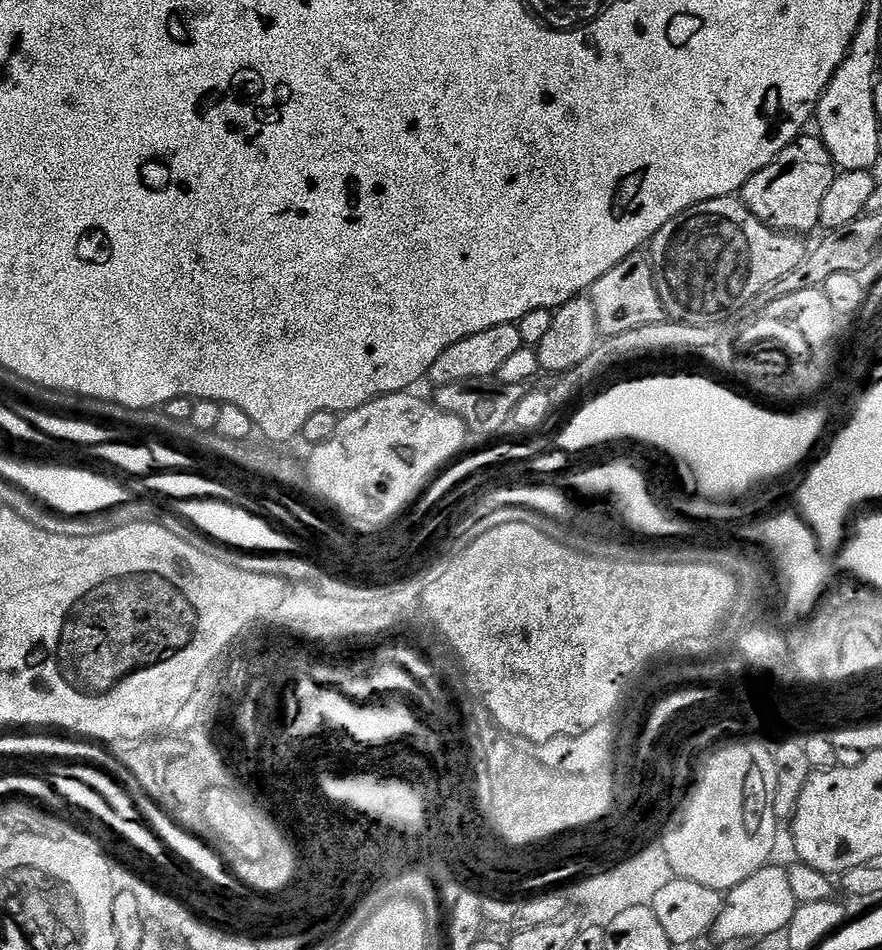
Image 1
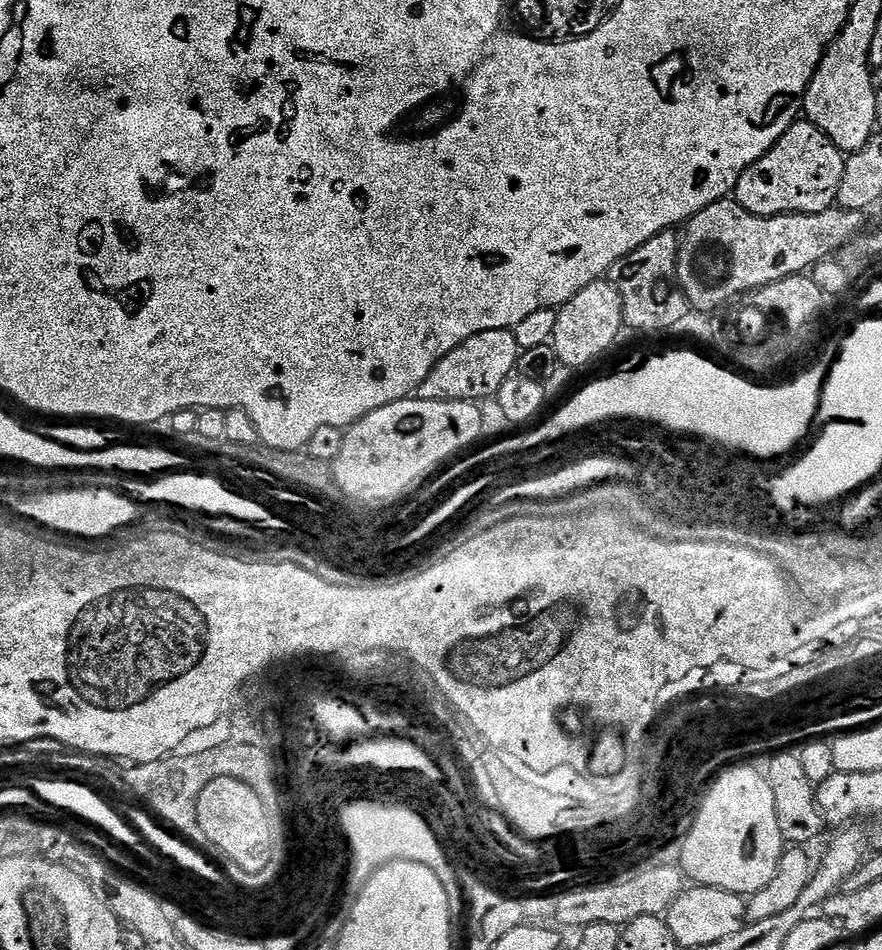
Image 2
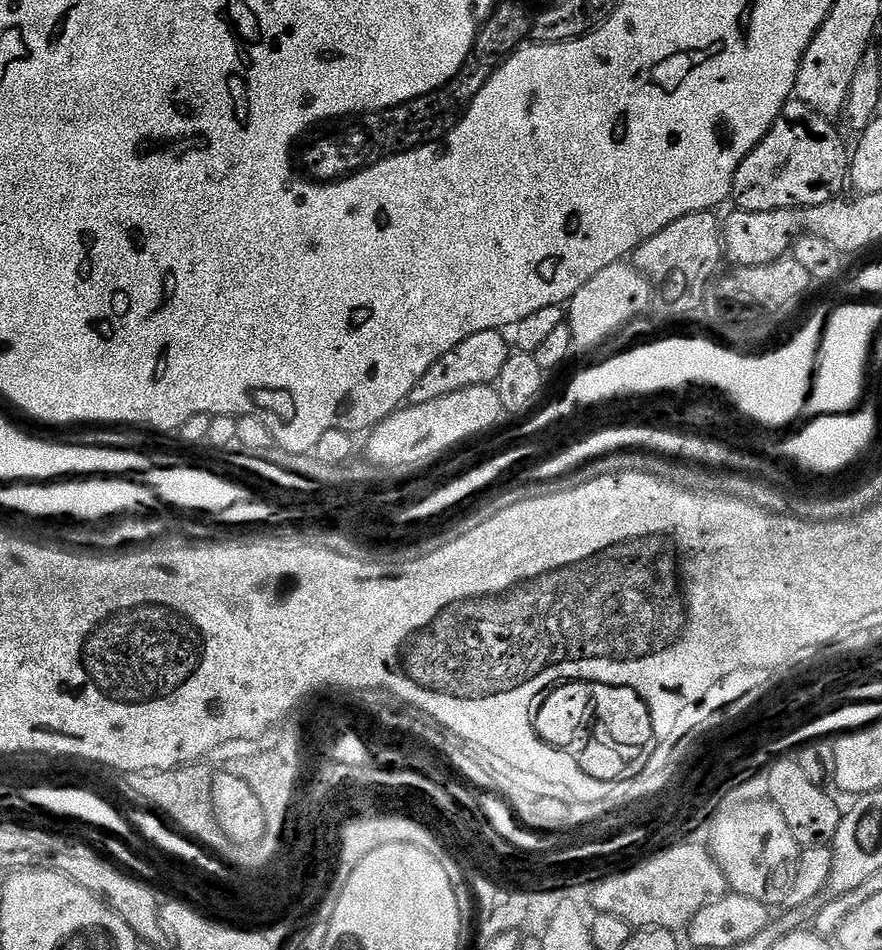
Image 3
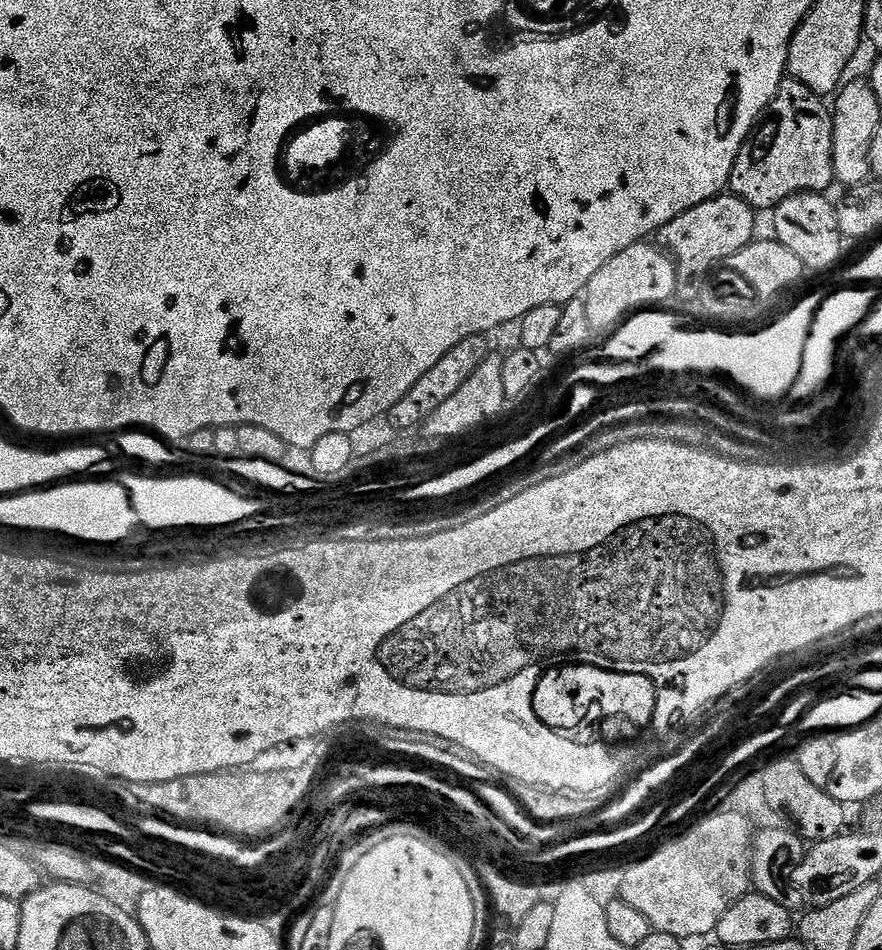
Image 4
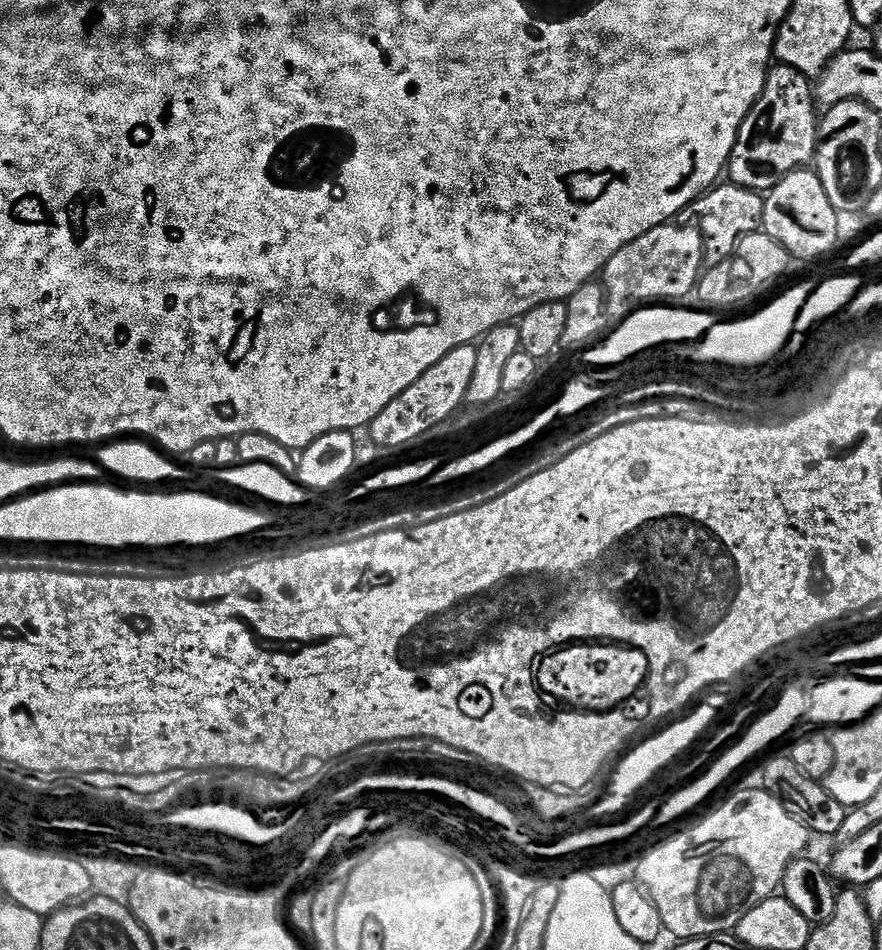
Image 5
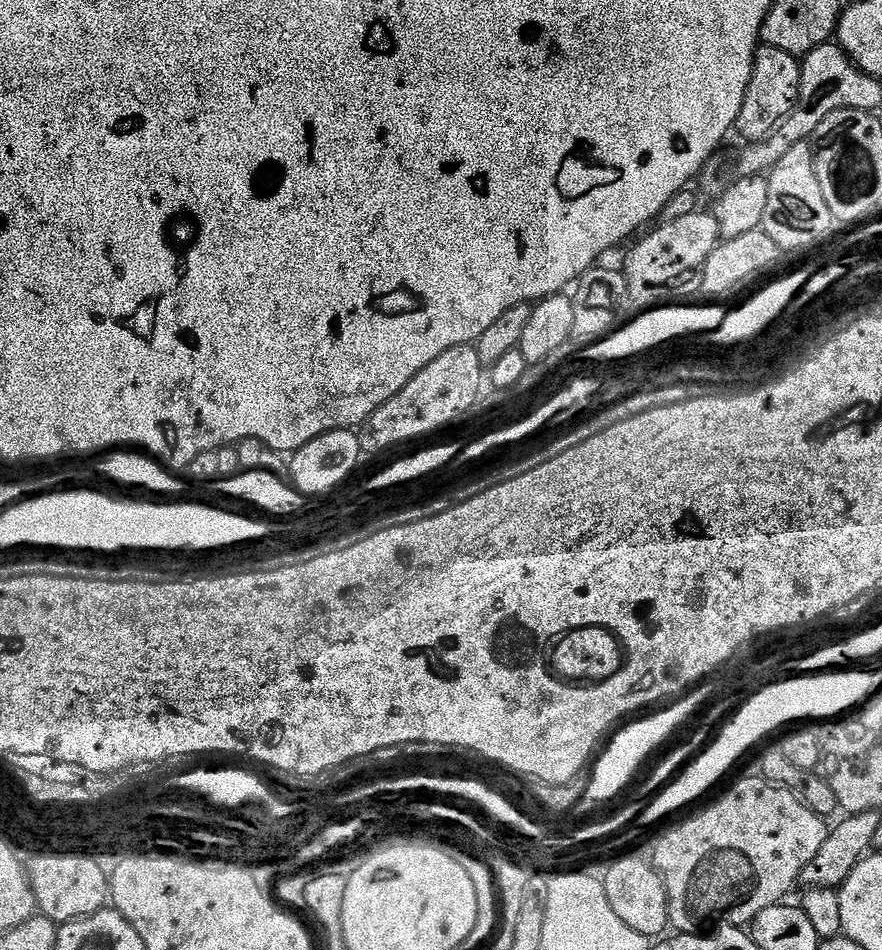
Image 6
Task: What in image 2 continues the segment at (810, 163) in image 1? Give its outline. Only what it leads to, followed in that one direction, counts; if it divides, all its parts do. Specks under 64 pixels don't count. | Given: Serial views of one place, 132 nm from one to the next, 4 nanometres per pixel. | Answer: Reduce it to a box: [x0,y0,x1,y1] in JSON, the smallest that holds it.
[734,118,845,216]

